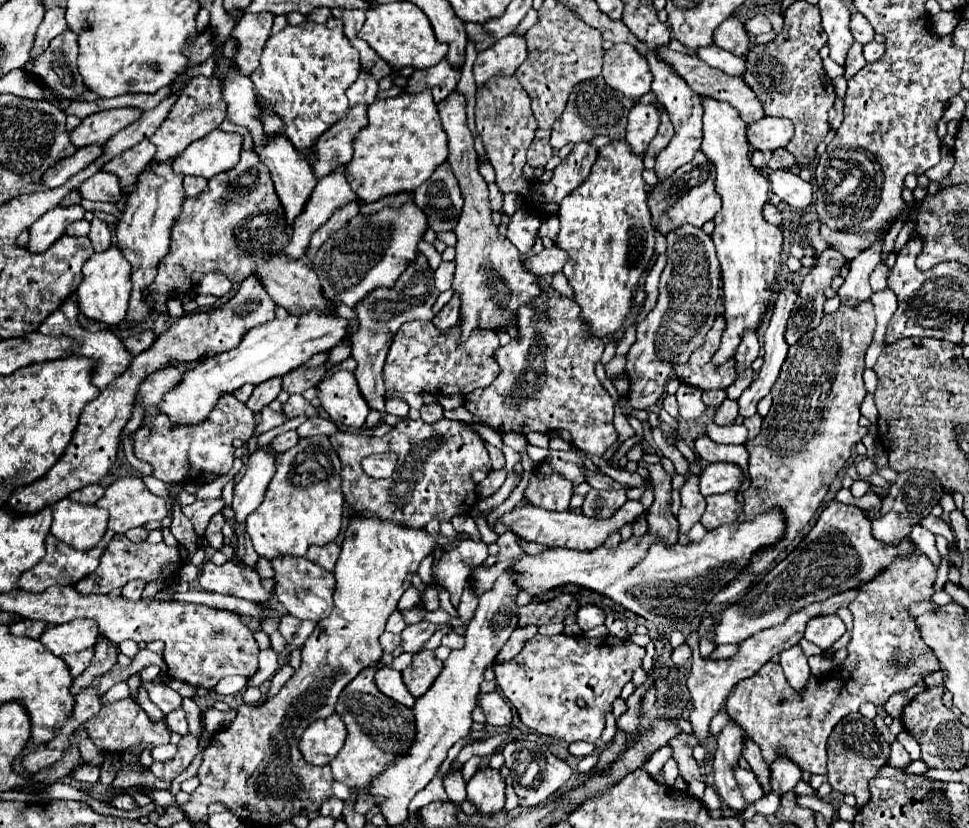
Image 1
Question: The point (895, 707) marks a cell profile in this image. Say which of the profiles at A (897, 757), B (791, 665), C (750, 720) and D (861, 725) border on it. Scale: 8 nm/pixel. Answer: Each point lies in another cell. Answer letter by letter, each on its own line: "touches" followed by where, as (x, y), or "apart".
A: apart
B: apart
C: touches (901, 692)
D: apart

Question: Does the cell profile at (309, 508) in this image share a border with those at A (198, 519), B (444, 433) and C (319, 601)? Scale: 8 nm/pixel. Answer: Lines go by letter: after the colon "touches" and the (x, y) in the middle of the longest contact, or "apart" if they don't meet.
A: apart
B: touches (340, 467)
C: touches (287, 556)

